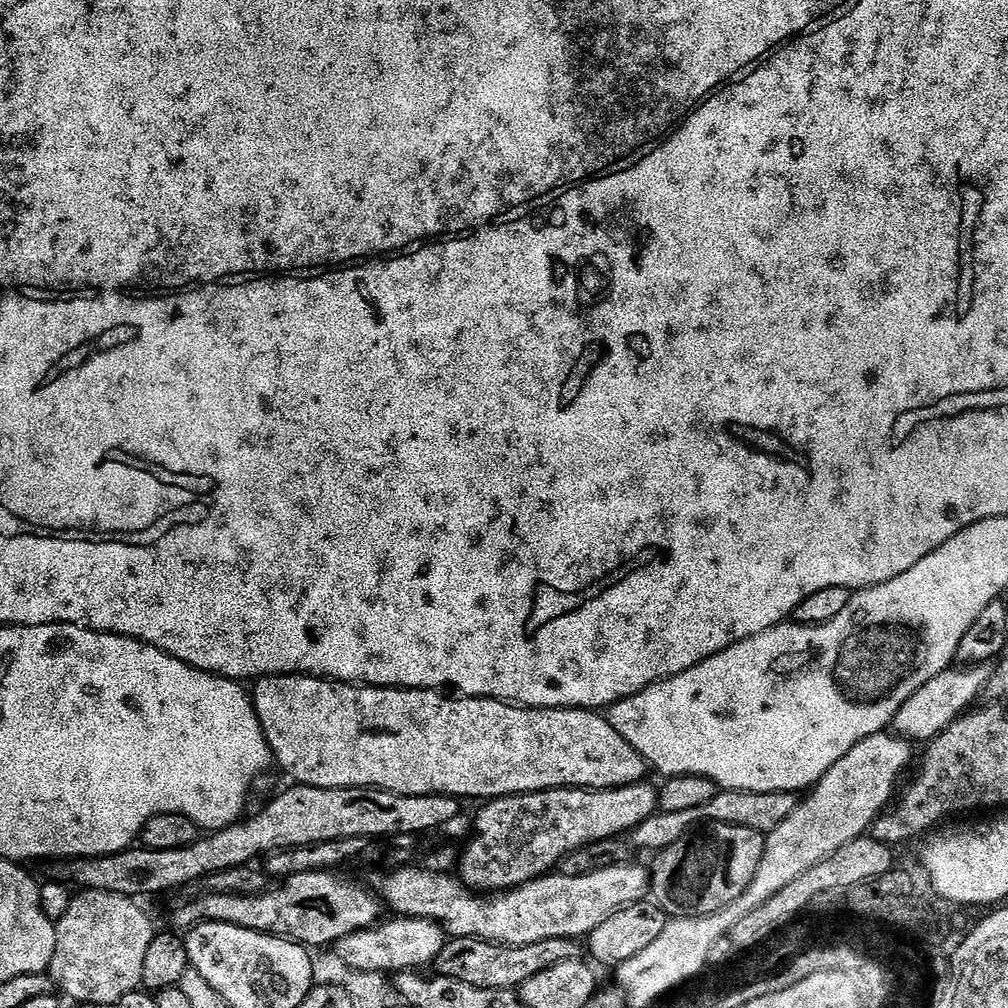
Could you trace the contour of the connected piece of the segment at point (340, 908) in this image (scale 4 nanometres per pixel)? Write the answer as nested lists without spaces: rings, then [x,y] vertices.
[[[331,871],[294,874],[258,894],[218,894],[208,892],[201,900],[184,904],[172,916],[171,927],[191,930],[201,921],[209,924],[229,924],[246,930],[293,940],[315,950],[323,944],[334,946],[342,938],[358,930],[374,928],[381,923],[382,901],[375,892],[348,880],[339,880]]]

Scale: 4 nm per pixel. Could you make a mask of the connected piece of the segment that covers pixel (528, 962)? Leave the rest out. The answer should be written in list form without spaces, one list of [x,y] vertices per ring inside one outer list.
[[[452,938],[434,961],[435,975],[446,978],[458,978],[458,982],[467,982],[470,986],[482,986],[482,990],[518,990],[534,974],[558,966],[558,962],[570,962],[581,959],[582,944],[579,939],[546,938],[543,942],[530,942],[526,946],[513,944],[495,944],[479,938]]]

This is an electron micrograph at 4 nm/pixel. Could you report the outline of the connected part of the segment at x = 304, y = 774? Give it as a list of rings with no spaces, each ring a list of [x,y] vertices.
[[[293,674],[290,676],[261,676],[250,692],[258,720],[272,747],[277,765],[281,764],[296,784],[311,788],[381,788],[399,796],[455,796],[487,802],[497,796],[522,796],[526,792],[548,792],[551,788],[621,788],[639,784],[650,772],[650,765],[610,726],[607,715],[586,708],[525,708],[509,704],[507,700],[491,698],[459,698],[447,700],[447,695],[430,688],[370,688],[355,684],[342,684],[319,676]]]

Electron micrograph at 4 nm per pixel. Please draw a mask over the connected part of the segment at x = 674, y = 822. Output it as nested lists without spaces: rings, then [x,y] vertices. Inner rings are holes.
[[[720,790],[716,797],[706,806],[698,806],[698,810],[682,810],[681,812],[661,812],[659,810],[646,818],[638,827],[633,828],[630,833],[630,843],[633,849],[651,854],[665,852],[670,846],[677,844],[679,840],[685,839],[697,828],[711,822],[714,824],[733,824],[749,828],[755,832],[769,833],[782,826],[790,814],[794,814],[798,803],[797,793],[794,792],[743,792],[742,790]]]

